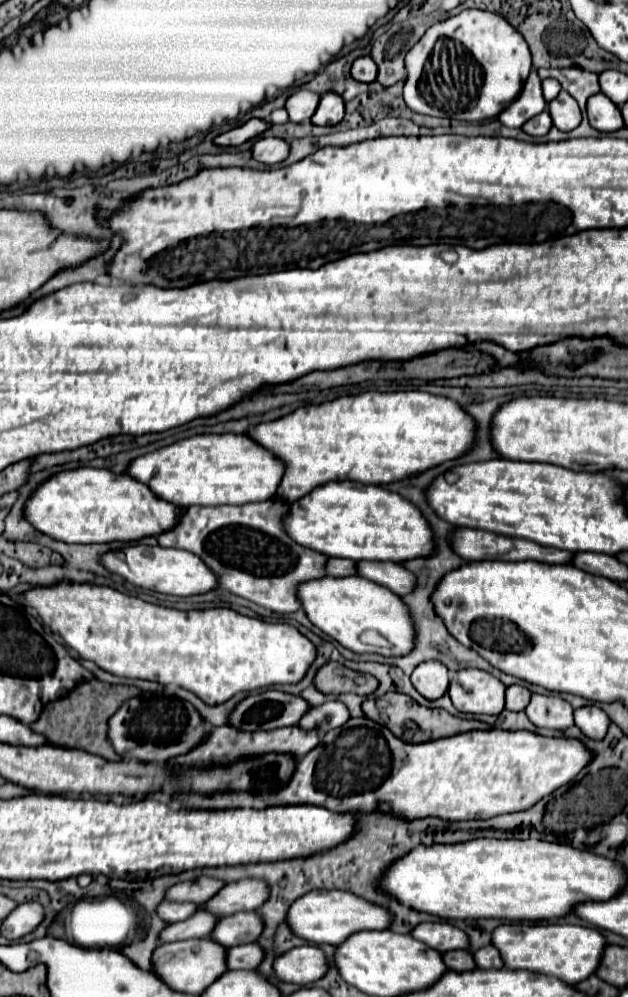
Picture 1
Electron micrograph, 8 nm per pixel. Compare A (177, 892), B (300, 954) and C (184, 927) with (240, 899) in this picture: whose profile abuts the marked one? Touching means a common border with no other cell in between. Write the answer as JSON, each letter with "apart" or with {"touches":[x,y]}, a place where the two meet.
{"A":{"touches":[214,896]},"B":"apart","C":{"touches":[211,911]}}

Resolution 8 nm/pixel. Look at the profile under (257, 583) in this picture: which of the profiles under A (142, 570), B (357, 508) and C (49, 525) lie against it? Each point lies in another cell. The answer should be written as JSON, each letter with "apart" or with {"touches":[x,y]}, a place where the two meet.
{"A":{"touches":[197,556]},"B":{"touches":[298,542]},"C":{"touches":[174,526]}}

